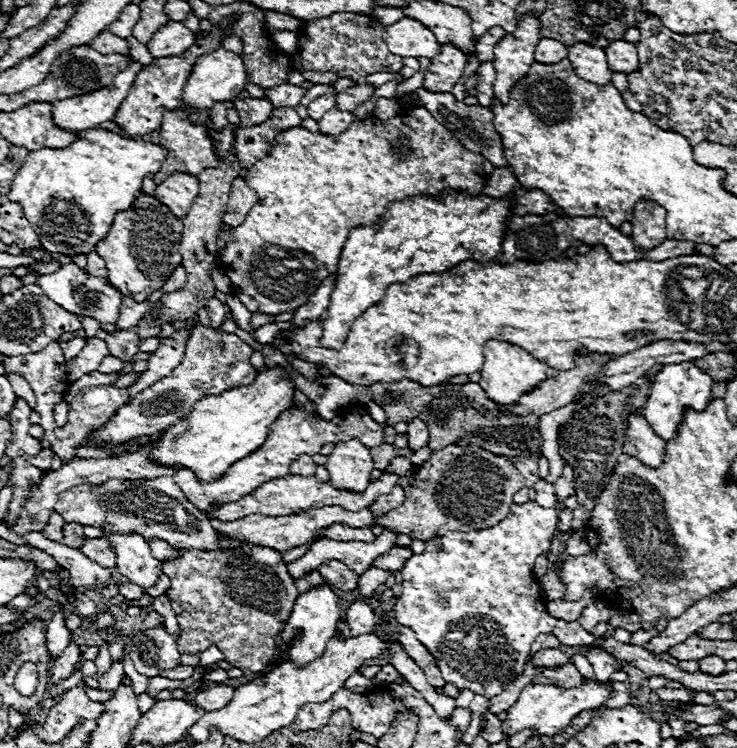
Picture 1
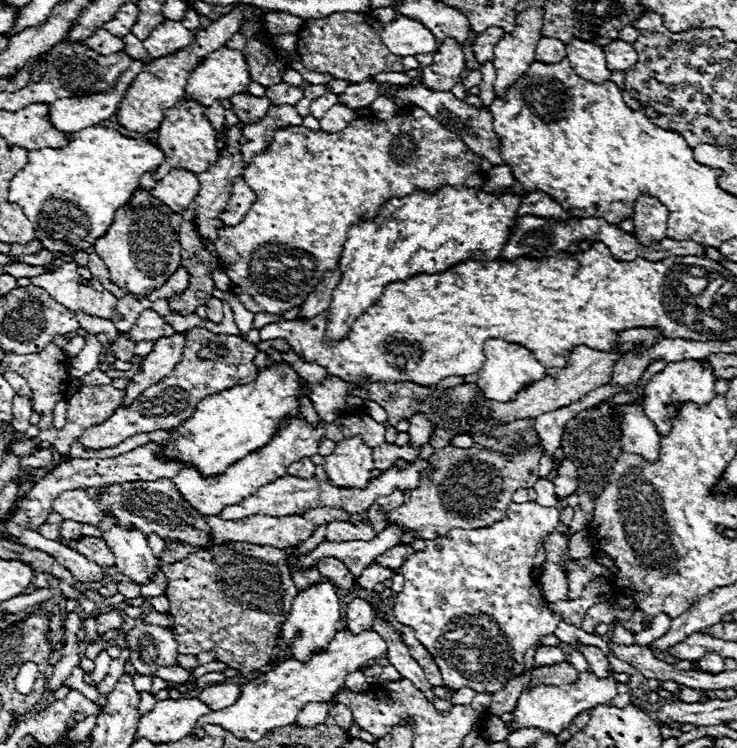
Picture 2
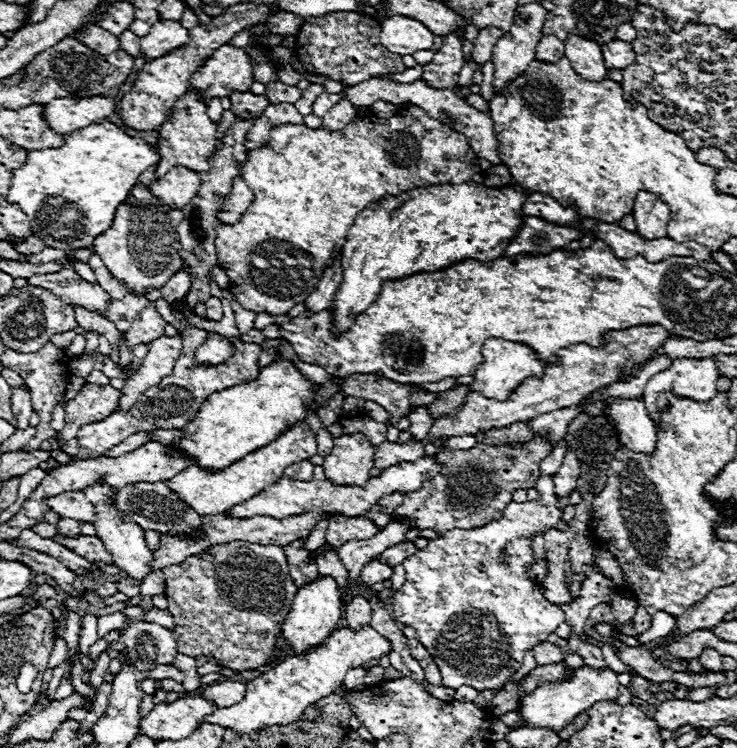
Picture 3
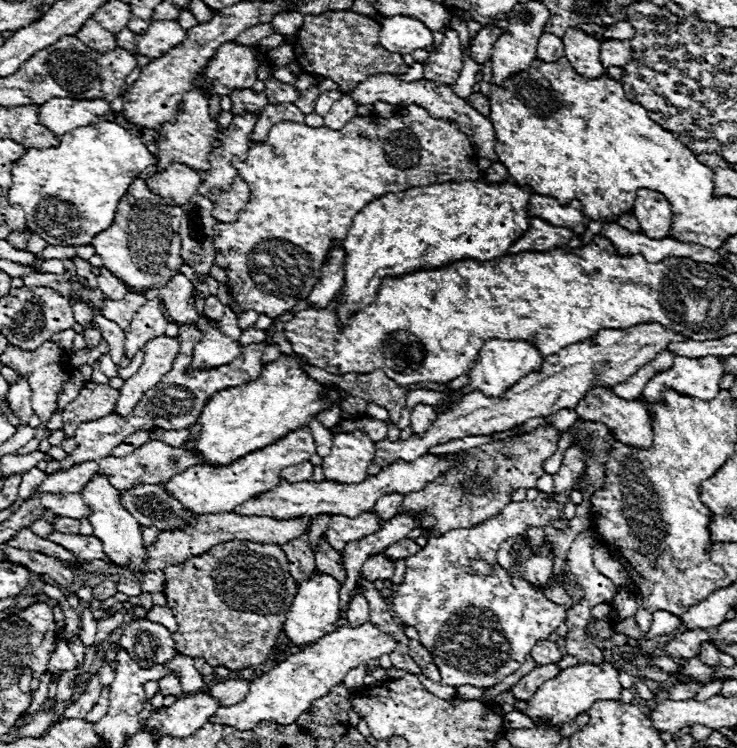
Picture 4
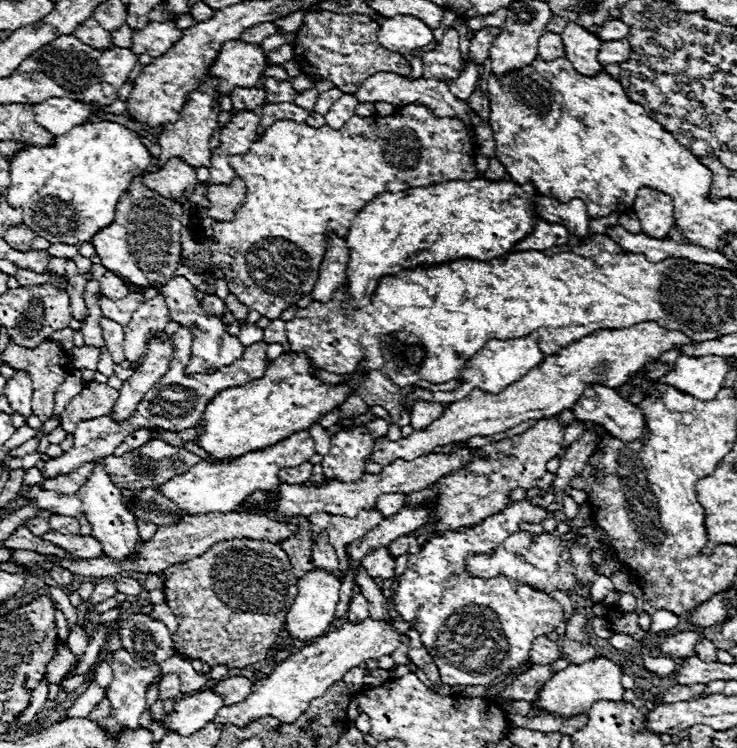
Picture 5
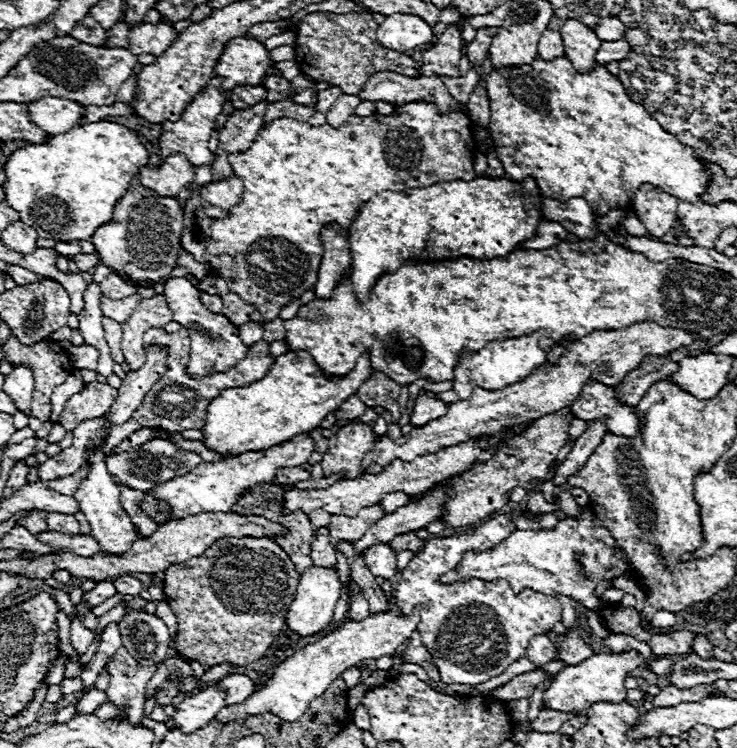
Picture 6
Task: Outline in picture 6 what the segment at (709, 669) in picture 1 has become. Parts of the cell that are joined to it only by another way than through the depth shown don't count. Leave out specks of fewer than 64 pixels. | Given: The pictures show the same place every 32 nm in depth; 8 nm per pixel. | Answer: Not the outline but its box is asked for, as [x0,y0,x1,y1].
[692,632,714,658]

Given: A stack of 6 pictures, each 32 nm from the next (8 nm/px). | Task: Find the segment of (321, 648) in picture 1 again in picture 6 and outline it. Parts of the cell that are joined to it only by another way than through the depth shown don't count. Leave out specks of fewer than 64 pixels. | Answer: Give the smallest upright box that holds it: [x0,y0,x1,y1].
[286,566,340,636]

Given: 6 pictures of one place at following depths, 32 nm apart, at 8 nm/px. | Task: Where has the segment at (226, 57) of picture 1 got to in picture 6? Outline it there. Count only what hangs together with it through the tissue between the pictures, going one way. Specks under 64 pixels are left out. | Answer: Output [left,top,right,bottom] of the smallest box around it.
[216,36,272,90]

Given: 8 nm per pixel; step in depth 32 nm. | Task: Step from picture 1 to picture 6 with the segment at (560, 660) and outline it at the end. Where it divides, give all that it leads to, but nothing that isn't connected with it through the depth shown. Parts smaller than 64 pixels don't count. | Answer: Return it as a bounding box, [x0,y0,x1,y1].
[526,634,556,666]

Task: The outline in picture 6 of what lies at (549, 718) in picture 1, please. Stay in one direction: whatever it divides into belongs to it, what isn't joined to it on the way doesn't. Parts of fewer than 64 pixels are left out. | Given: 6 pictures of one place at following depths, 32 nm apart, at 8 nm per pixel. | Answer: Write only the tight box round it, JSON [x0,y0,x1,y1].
[544,650,644,712]

